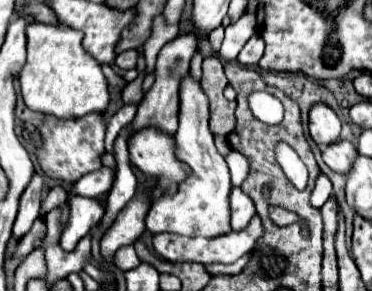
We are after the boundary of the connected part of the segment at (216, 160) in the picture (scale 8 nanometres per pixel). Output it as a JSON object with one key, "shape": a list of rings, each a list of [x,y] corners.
{"shape":[[[191,73],[181,79],[179,87],[179,129],[175,133],[175,141],[175,157],[177,161],[185,163],[191,173],[177,185],[173,195],[165,193],[151,203],[151,209],[145,217],[145,227],[153,235],[179,233],[189,237],[217,237],[221,233],[229,233],[229,169],[225,169],[225,159],[217,151],[213,133],[209,131],[209,99]]]}

